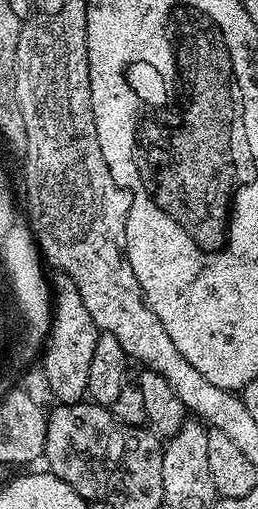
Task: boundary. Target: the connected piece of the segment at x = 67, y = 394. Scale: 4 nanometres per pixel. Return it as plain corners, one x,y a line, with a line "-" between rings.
53,272
52,292
53,323
44,344
46,360
42,363
43,369
46,370
46,383
58,403
80,403
87,398
88,369
92,366
92,353
96,350
100,332
84,306
84,297
80,297
76,281
72,281
68,273

